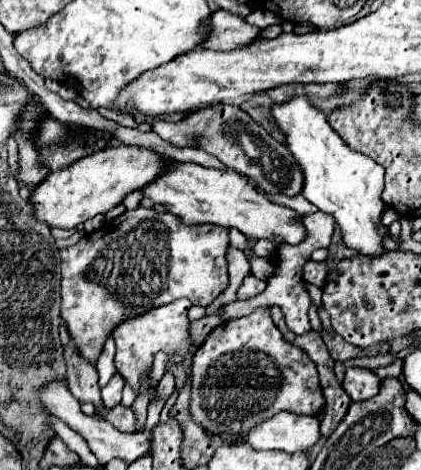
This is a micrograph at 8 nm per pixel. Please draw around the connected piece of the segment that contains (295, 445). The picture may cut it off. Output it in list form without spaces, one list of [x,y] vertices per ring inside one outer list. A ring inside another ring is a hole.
[[[279,413],[251,431],[247,435],[217,435],[223,445],[235,443],[249,443],[253,449],[281,449],[287,453],[293,451],[307,451],[319,441],[319,421],[311,415],[293,415],[293,413]]]

